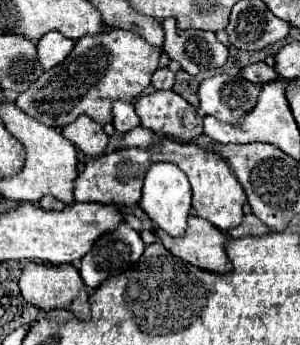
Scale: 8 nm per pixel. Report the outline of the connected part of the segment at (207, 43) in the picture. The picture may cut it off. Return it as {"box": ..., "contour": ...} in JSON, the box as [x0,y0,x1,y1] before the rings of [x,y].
{"box":[163,19,227,75],"contour":[[[165,19],[163,23],[165,41],[163,51],[181,65],[191,75],[197,75],[201,69],[221,67],[227,61],[227,47],[215,39],[215,33],[187,29],[181,31],[175,25],[175,19]]]}

